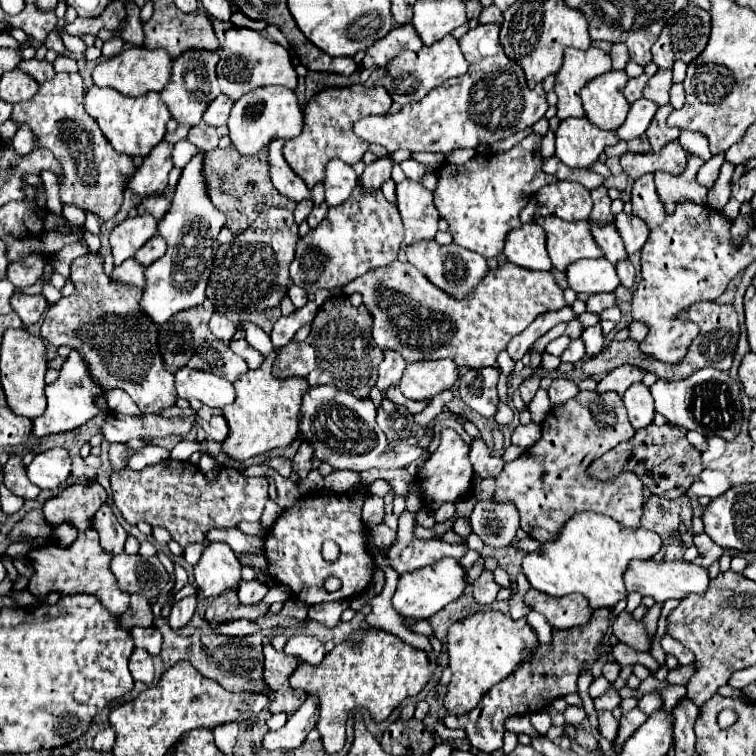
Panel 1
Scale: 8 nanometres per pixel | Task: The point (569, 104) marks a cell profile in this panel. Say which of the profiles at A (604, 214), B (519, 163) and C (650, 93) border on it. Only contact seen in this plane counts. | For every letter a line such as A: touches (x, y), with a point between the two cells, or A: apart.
A: apart
B: apart
C: apart

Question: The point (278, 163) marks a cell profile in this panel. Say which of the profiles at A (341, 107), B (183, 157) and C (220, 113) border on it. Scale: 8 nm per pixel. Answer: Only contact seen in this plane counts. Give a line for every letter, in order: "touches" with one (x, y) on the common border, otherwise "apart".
A: touches (292, 168)
B: apart
C: apart

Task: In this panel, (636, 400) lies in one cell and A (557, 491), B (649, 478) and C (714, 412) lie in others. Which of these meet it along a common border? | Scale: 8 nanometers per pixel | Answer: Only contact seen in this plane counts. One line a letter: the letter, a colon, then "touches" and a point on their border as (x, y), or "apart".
A: touches (628, 416)
B: touches (644, 427)
C: touches (652, 399)

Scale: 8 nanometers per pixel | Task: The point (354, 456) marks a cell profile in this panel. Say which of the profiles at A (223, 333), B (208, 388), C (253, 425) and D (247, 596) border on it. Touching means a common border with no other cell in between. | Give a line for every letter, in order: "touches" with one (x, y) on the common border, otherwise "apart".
A: apart
B: apart
C: touches (299, 411)
D: apart

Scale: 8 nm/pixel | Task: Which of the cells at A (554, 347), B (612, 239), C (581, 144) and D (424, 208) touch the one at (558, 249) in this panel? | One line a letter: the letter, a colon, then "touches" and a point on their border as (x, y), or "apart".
A: apart
B: touches (596, 241)
C: apart
D: apart

